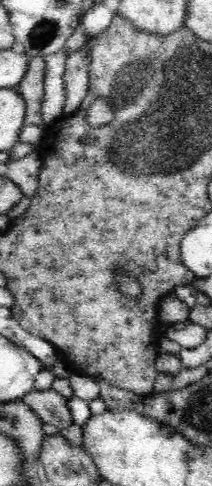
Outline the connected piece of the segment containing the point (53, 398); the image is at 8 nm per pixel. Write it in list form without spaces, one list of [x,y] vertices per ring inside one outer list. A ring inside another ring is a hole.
[[[52,388],[45,390],[32,390],[23,397],[24,403],[33,409],[43,423],[56,428],[72,425],[72,416],[68,409],[67,397],[60,395]]]

